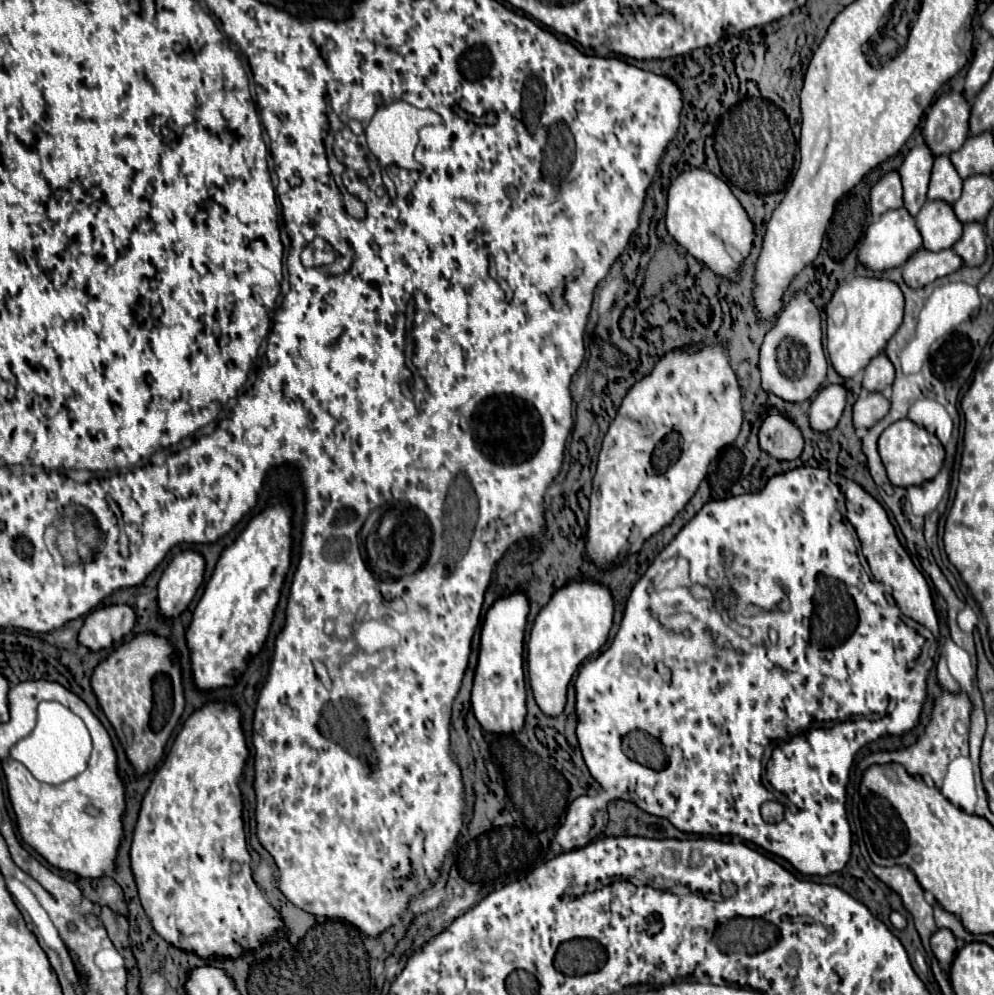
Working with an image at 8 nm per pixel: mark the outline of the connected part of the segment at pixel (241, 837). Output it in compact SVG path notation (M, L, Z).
M209 701L203 707L195 709L191 713L191 717L185 721L183 729L179 731L179 735L175 737L171 751L167 753L163 765L157 769L145 797L141 803L141 811L139 811L139 819L135 825L135 833L133 833L133 845L131 845L131 867L133 867L133 875L137 881L137 889L139 889L139 899L141 905L147 913L147 917L151 919L155 931L173 947L193 953L199 959L217 959L217 957L225 957L225 959L239 959L245 953L261 947L265 941L269 941L273 935L277 935L281 929L285 929L283 921L279 919L279 913L273 909L273 905L265 899L263 891L257 887L257 883L253 881L253 869L251 869L251 855L247 849L247 837L245 837L245 821L243 821L243 799L241 799L241 789L239 789L239 781L243 775L243 767L249 759L249 749L247 749L247 741L245 741L245 733L243 733L243 725L241 725L241 711L237 707L237 703L231 701Z

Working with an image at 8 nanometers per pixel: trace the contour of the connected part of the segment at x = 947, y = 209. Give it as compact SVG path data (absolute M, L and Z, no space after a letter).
M927 201L917 213L915 223L927 251L951 249L963 233L963 225L955 221L953 207L945 201Z

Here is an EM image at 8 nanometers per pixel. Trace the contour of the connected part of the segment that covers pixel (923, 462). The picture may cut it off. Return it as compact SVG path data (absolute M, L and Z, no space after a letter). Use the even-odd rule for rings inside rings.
M899 419L881 433L879 453L881 453L883 465L887 469L889 481L897 487L921 485L923 481L933 479L939 473L939 469L943 465L943 457L945 457L945 449L939 443L939 439L909 419Z

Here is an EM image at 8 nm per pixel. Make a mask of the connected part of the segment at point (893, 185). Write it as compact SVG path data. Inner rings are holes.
M891 171L883 175L873 187L871 187L871 213L873 217L881 217L889 209L903 207L903 189L901 189L901 177L897 171Z

